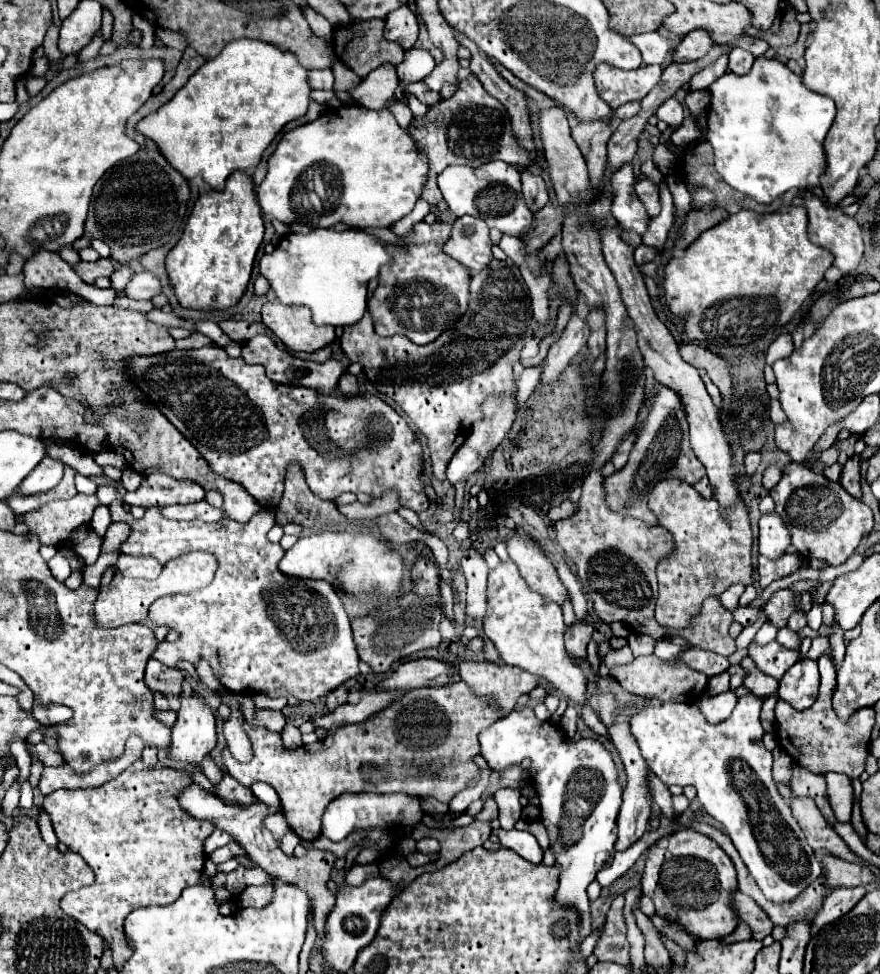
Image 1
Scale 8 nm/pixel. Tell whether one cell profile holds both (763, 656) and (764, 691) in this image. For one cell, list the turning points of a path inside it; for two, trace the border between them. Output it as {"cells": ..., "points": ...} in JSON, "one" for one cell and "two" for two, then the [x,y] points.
{"cells":"two","points":[[748,655],[754,660],[754,663],[756,663],[760,671],[763,671],[766,675],[772,676],[779,682]]}

